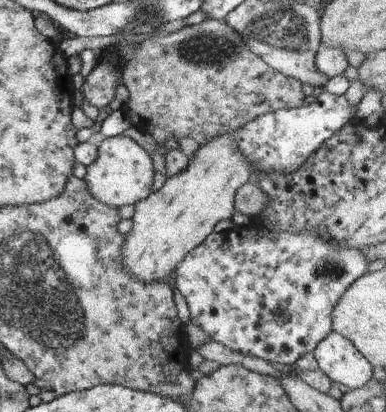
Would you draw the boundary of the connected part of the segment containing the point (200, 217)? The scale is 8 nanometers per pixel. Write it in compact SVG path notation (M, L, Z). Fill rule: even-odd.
M234 131L216 136L206 144L202 144L190 158L186 170L167 177L160 190L152 191L148 198L134 205L136 210L131 218L132 228L126 233L124 244L122 244L122 266L142 282L150 283L169 279L170 272L176 270L180 261L184 260L191 250L203 244L214 230L230 222L235 212L234 195L244 184L253 181L254 176L252 164L240 154L240 148L234 144Z

